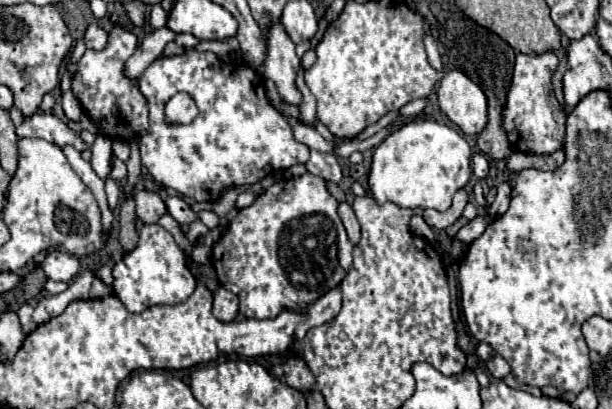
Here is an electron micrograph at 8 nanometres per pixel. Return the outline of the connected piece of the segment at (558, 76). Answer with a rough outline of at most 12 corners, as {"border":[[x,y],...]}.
{"border":[[567,57],[560,60],[559,66],[553,73],[553,93],[559,105],[565,109],[561,79],[567,71]]}

